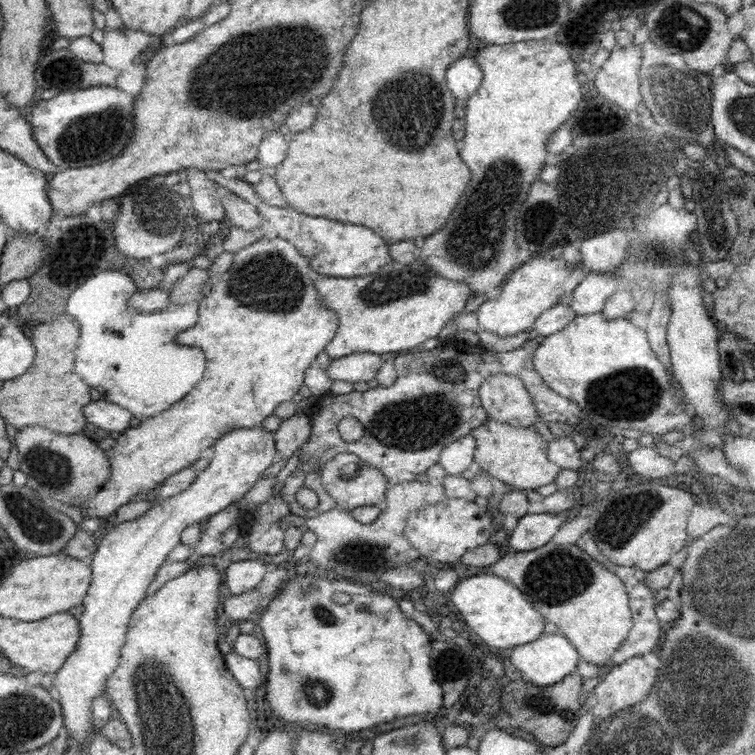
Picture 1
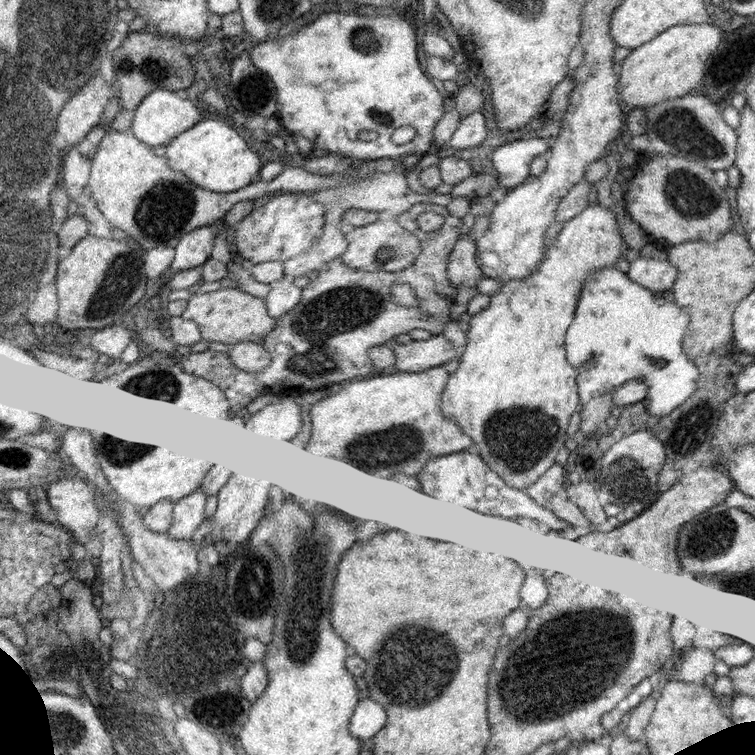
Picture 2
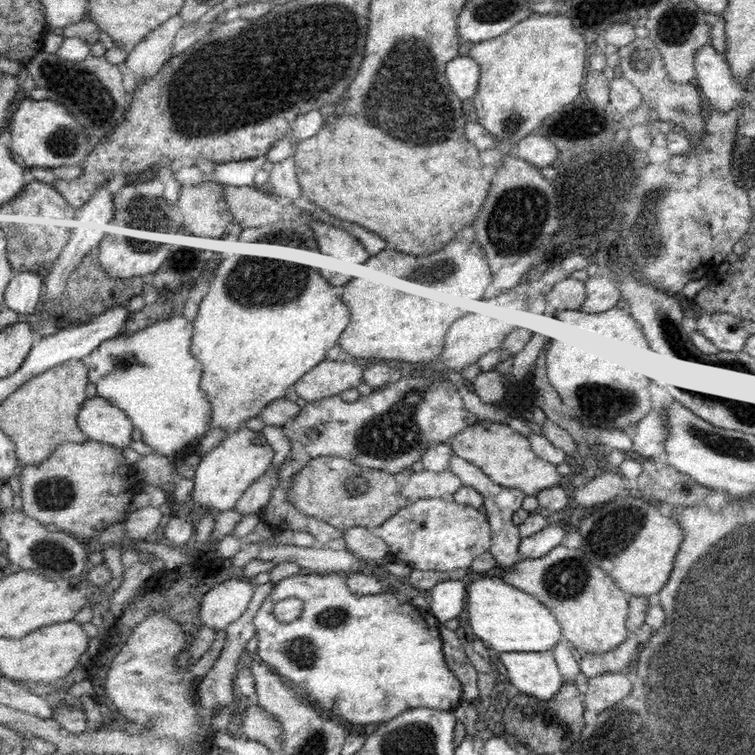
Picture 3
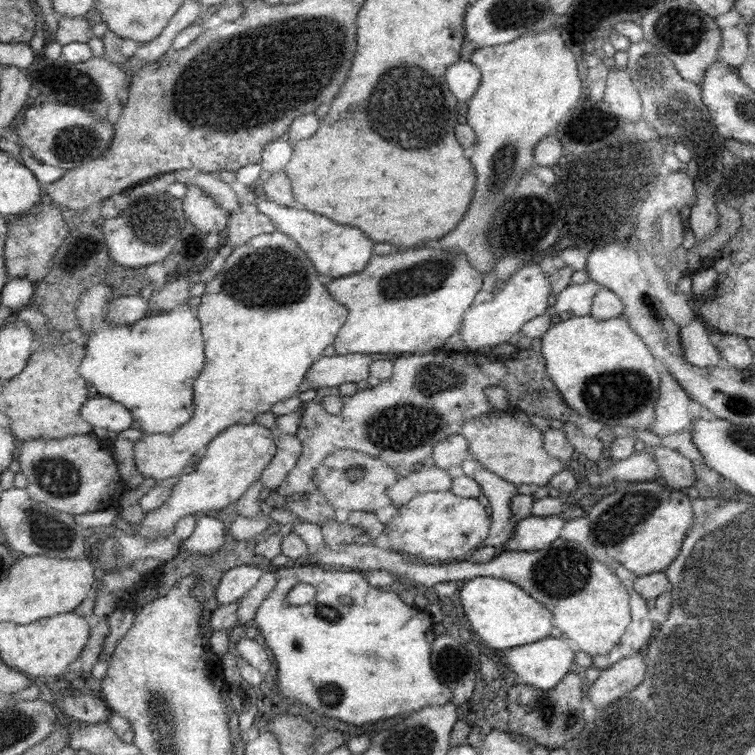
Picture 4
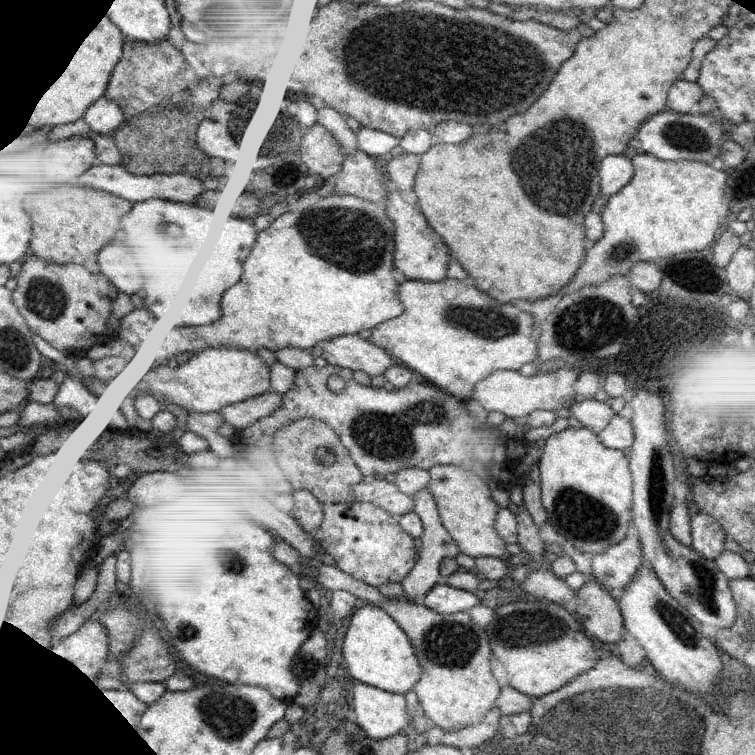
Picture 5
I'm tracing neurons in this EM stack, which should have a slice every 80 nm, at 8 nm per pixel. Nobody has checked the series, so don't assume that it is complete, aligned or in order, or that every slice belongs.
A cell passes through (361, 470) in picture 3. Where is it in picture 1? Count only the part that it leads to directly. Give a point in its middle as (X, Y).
(354, 483)

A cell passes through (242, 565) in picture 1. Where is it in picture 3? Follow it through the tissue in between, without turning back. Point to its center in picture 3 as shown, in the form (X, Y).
(223, 606)

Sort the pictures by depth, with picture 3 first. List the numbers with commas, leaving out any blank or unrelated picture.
3, 5, 4, 2, 1

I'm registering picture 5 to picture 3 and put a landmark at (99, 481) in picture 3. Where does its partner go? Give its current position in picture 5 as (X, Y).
(89, 313)

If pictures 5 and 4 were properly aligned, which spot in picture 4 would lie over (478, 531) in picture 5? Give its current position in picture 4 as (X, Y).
(530, 459)

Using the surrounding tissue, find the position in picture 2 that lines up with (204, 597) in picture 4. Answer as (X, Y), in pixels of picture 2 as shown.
(500, 106)

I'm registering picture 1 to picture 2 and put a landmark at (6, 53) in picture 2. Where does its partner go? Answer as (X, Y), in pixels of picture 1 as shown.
(683, 754)

